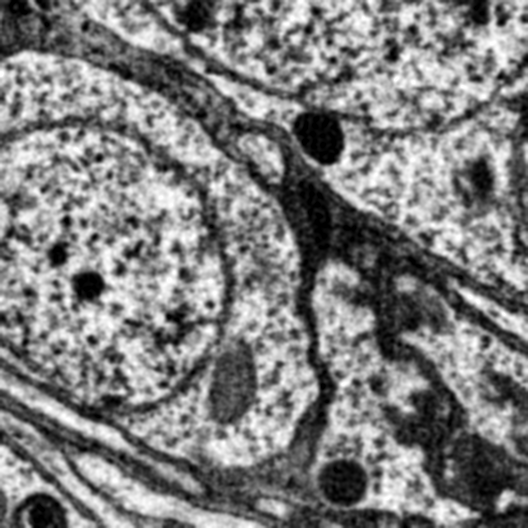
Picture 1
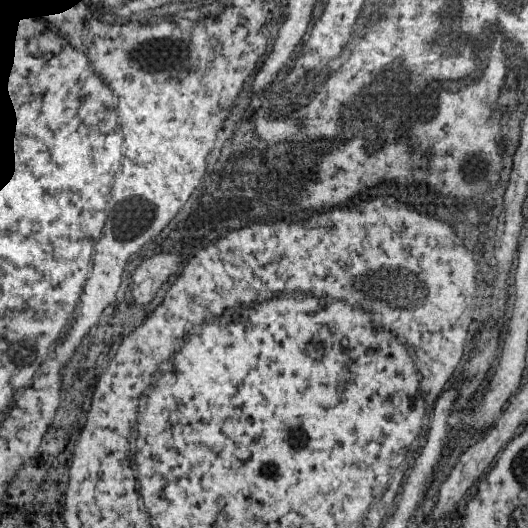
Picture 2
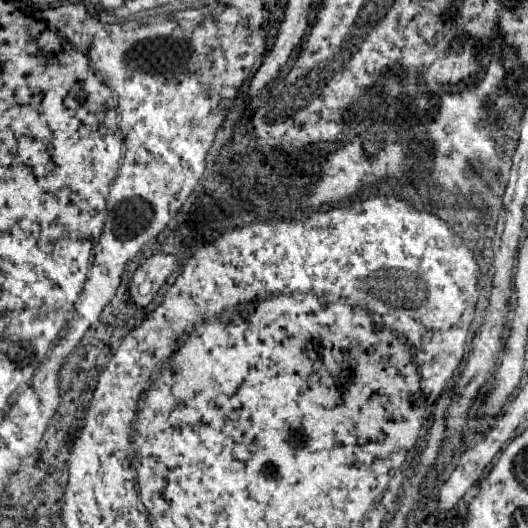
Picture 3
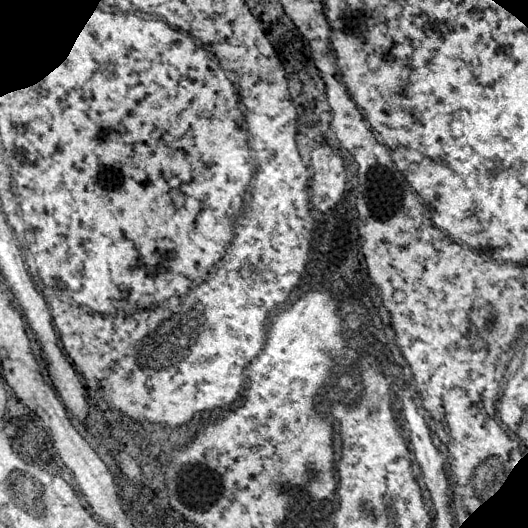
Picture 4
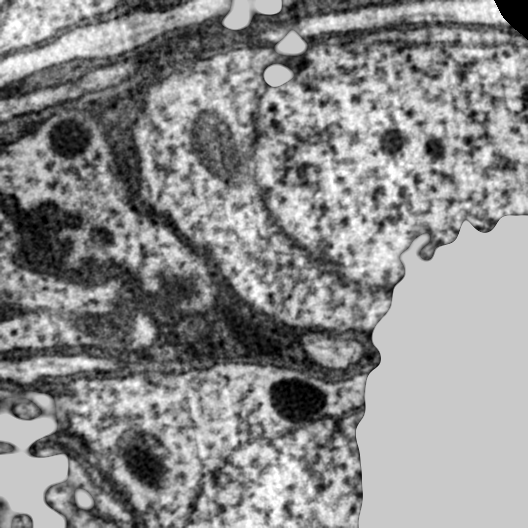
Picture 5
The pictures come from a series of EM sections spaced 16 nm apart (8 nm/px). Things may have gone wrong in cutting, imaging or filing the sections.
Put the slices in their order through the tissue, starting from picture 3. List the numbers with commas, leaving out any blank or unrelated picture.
3, 2, 5, 1, 4

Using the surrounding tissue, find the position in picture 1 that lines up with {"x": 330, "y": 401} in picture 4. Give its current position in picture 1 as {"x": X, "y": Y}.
{"x": 398, "y": 336}

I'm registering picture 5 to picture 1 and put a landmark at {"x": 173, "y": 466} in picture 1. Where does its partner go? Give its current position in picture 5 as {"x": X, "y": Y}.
{"x": 215, "y": 48}

